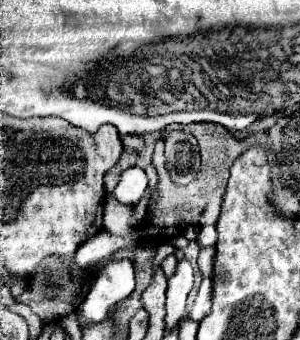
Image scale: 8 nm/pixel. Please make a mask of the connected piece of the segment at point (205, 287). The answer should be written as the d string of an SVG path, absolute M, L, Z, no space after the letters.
M203 279L199 291L197 291L197 299L189 311L189 317L193 317L195 321L201 321L203 317L209 315L213 305L213 283L211 279Z

